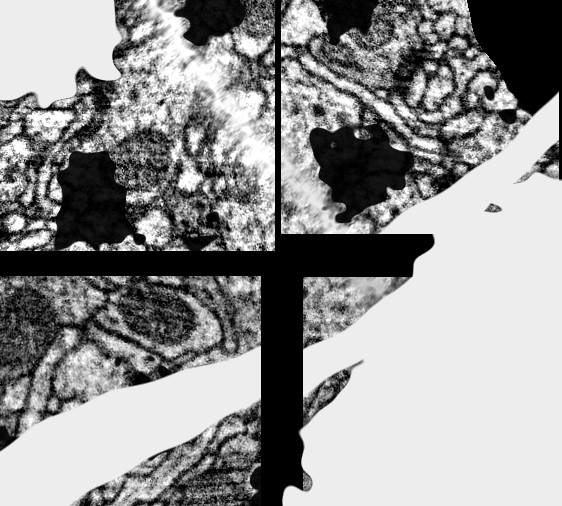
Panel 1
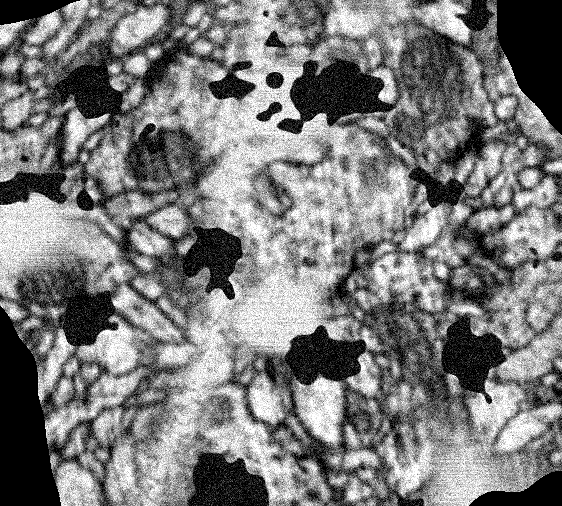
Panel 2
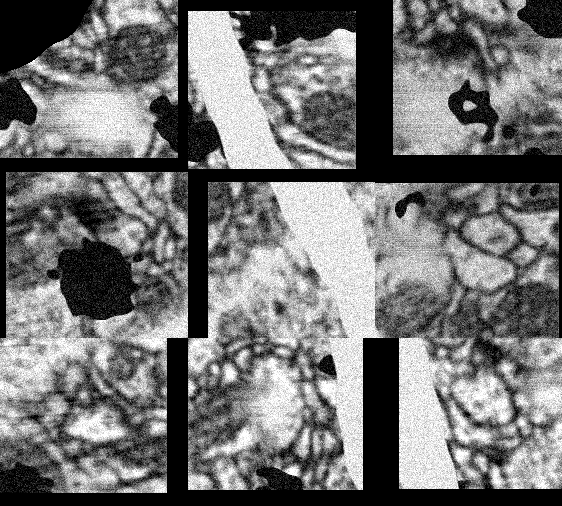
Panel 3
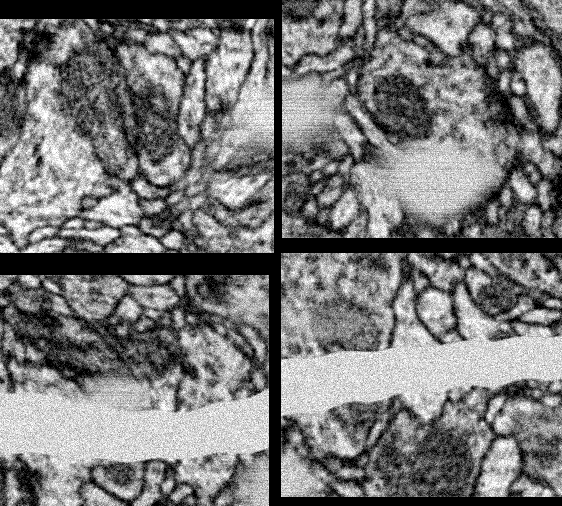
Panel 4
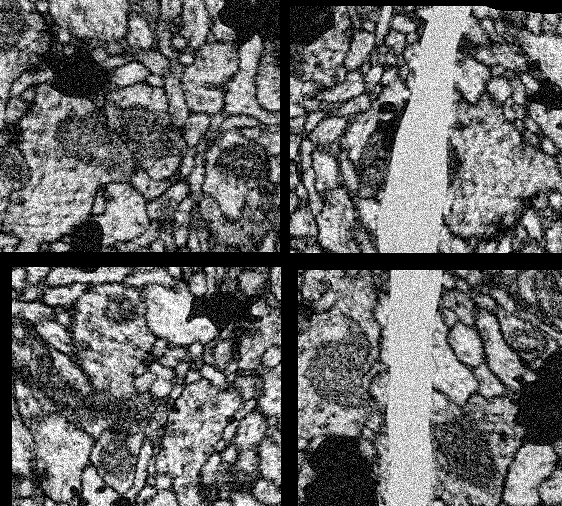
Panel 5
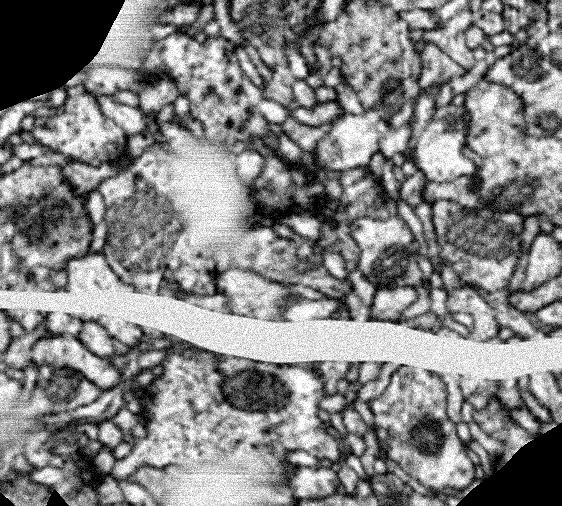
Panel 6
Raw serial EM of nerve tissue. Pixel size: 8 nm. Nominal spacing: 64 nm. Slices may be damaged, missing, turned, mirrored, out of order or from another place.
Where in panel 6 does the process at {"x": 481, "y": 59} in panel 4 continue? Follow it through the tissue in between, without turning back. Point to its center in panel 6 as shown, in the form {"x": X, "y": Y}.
{"x": 278, "y": 495}

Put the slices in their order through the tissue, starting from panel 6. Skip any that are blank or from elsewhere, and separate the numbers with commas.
6, 5, 4, 3, 2, 1

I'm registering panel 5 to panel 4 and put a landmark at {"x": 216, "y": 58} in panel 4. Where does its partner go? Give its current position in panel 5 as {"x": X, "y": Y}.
{"x": 196, "y": 73}

